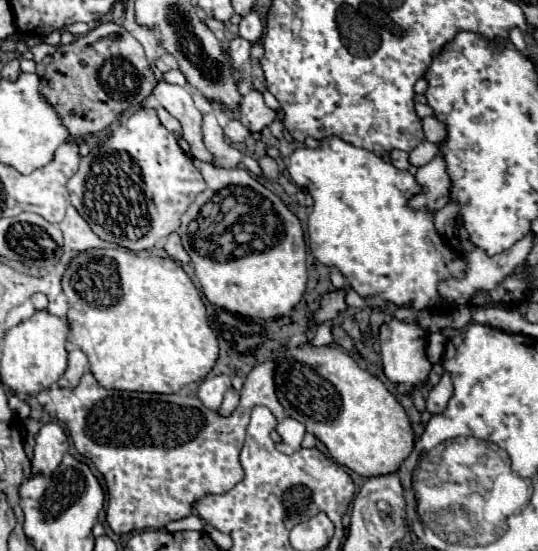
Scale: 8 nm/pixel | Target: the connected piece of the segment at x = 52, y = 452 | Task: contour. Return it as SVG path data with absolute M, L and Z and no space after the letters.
M60 421L44 423L36 435L32 471L42 475L52 473L60 465L64 453L68 451L68 445L68 435Z

